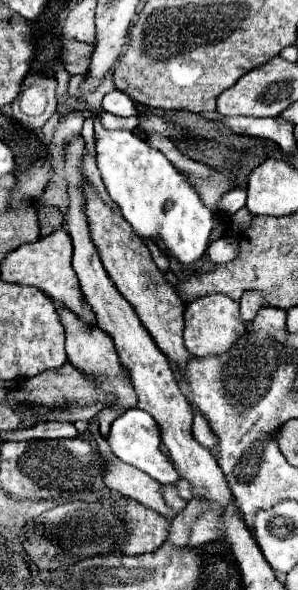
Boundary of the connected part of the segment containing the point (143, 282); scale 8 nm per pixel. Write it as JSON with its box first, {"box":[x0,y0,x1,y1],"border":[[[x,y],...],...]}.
{"box":[86,185,190,363],"border":[[[86,185],[86,215],[90,219],[90,231],[92,239],[102,255],[102,263],[114,279],[114,285],[118,291],[128,299],[128,303],[134,307],[138,313],[142,325],[146,331],[150,331],[152,339],[160,347],[160,351],[172,359],[172,363],[182,363],[182,359],[190,359],[184,339],[182,339],[182,329],[184,329],[184,303],[178,299],[178,293],[174,287],[166,281],[164,273],[156,267],[156,263],[150,257],[148,247],[134,237],[134,231],[130,223],[114,213],[98,195],[92,185]]]}

